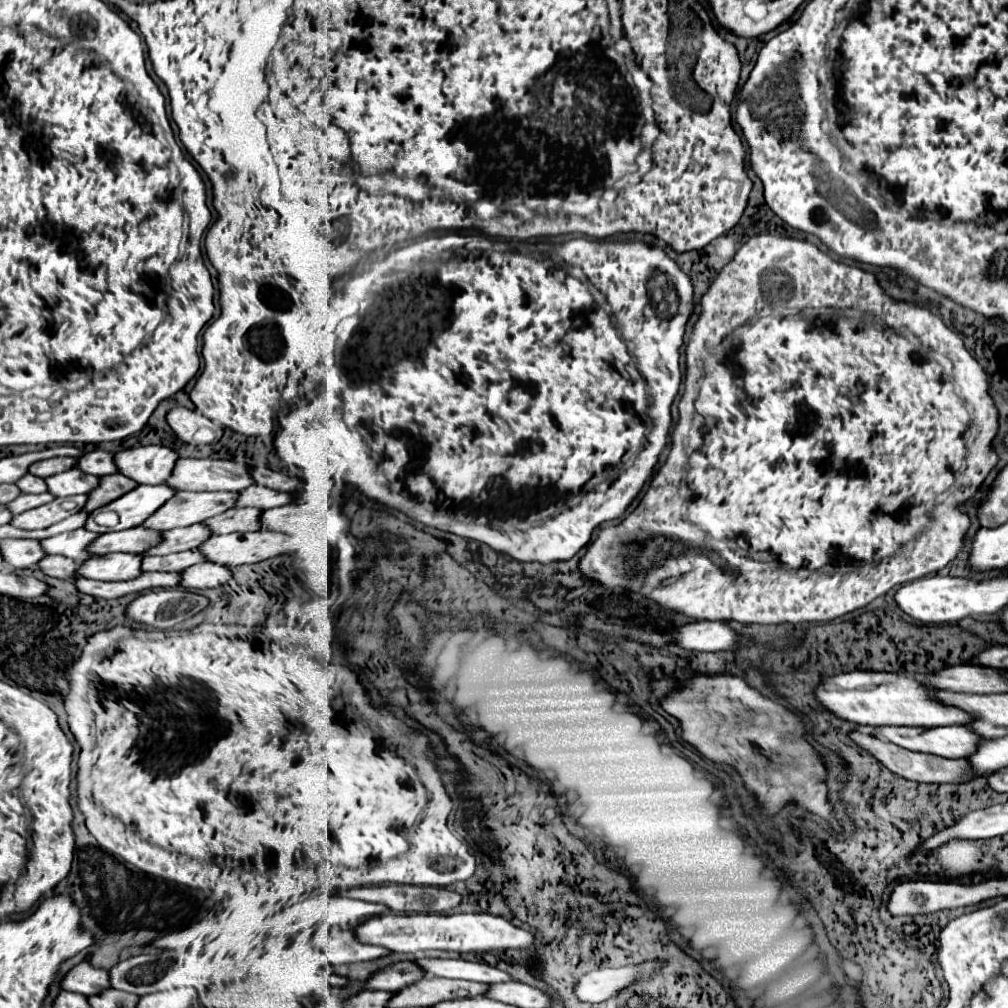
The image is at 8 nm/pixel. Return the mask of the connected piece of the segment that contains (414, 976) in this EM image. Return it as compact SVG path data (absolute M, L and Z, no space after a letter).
M396 962L382 970L378 970L370 982L366 984L368 990L388 990L388 992L400 992L402 988L422 980L426 974L418 968L416 962Z

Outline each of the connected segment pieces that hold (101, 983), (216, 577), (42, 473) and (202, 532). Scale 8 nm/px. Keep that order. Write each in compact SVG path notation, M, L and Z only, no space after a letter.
M82 962L70 974L62 980L62 990L94 996L110 988L110 972L90 966L88 962Z
M214 562L190 566L190 568L186 568L186 572L182 576L184 578L182 578L180 586L184 586L184 588L216 588L234 578L232 568L218 566Z
M48 458L30 466L30 472L40 478L48 478L60 472L66 472L78 464L78 458Z
M192 524L190 528L174 528L162 532L164 540L146 552L146 556L152 554L172 554L172 552L184 552L194 550L202 542L206 542L210 536L214 536L210 530L206 530L204 524Z

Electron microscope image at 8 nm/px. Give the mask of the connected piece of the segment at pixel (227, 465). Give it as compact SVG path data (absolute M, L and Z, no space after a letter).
M180 458L166 484L176 490L242 492L242 488L248 488L254 480L250 476L250 466L236 460Z

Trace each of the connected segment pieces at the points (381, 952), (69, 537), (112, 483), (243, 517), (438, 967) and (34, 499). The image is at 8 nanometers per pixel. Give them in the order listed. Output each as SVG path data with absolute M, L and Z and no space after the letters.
M334 930L330 938L326 940L324 948L326 964L338 966L338 964L352 964L352 962L370 962L384 956L390 956L386 948L368 946L360 940L354 940L354 930Z
M80 528L80 530L74 530L74 532L64 532L64 534L58 534L58 536L52 536L52 538L46 538L42 540L42 548L50 554L60 554L60 556L66 556L66 558L72 558L76 562L86 562L90 560L94 554L88 550L88 546L98 538L96 532L90 532L86 528Z
M124 474L104 476L104 478L100 478L98 488L88 494L88 502L86 502L86 506L84 506L84 512L86 512L86 514L92 514L94 510L102 508L104 504L110 504L112 500L128 494L128 492L134 490L136 486L138 486L138 482L130 480L130 478L124 476Z
M230 508L210 520L206 520L206 526L214 534L230 534L230 532L254 532L262 528L262 512L258 508Z
M416 960L420 968L428 976L442 976L442 978L456 978L456 980L470 980L470 982L484 982L484 984L498 984L498 982L514 982L514 978L488 966L484 962L468 962L468 960Z
M44 492L44 494L20 494L16 500L12 500L8 504L8 510L12 514L22 514L26 510L32 510L32 508L38 508L38 506L44 506L48 502L52 502L54 496L50 492Z

